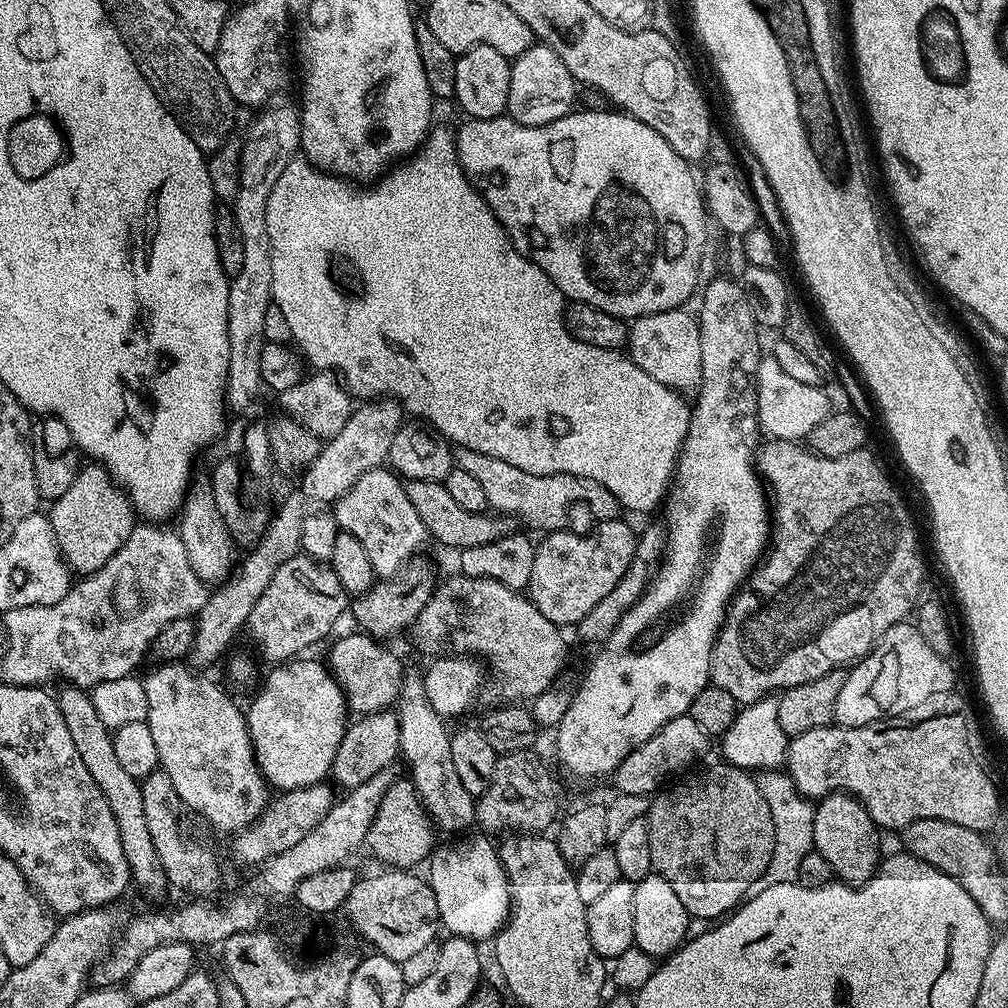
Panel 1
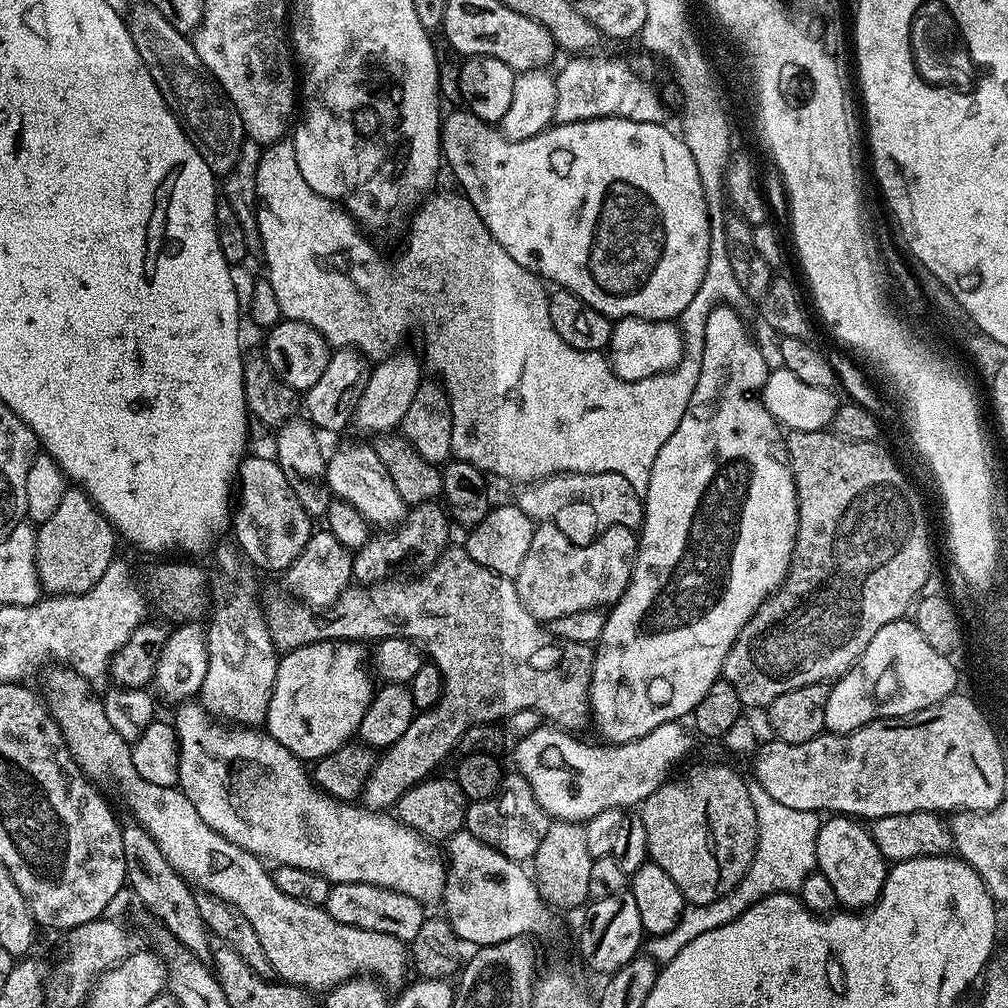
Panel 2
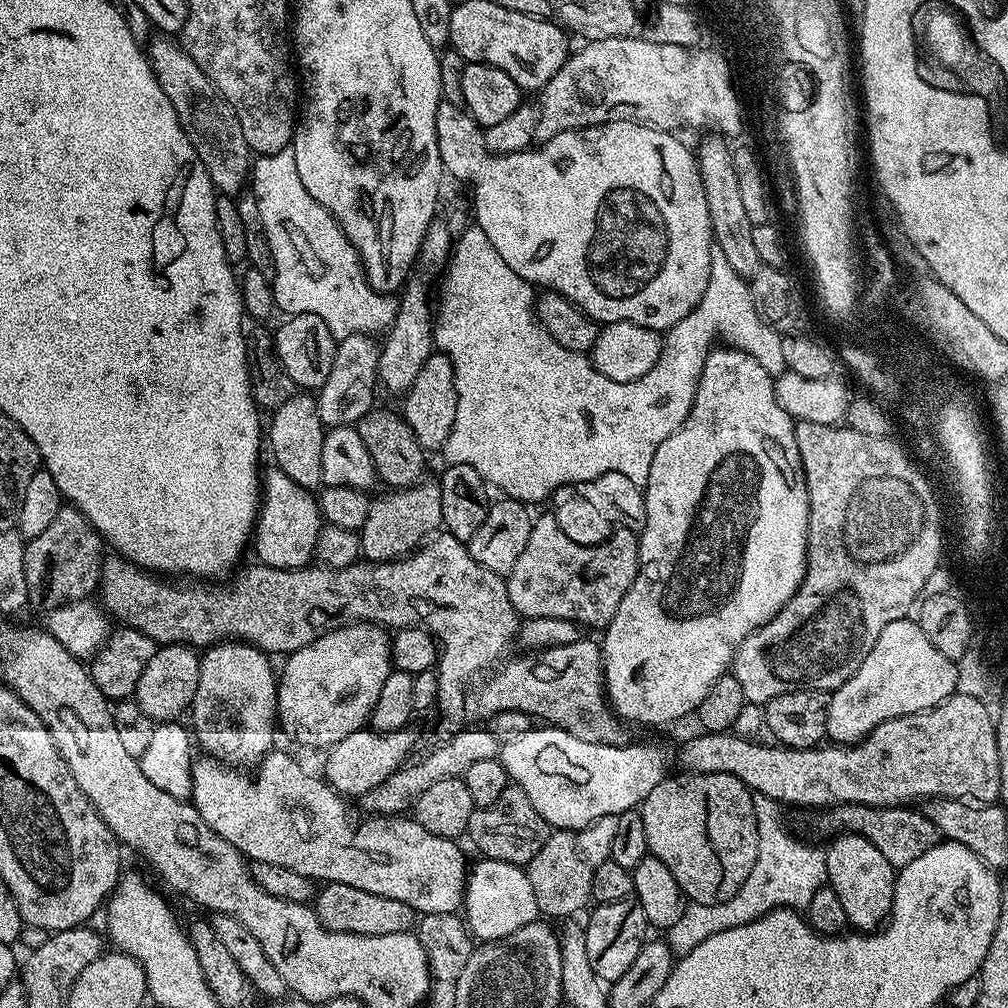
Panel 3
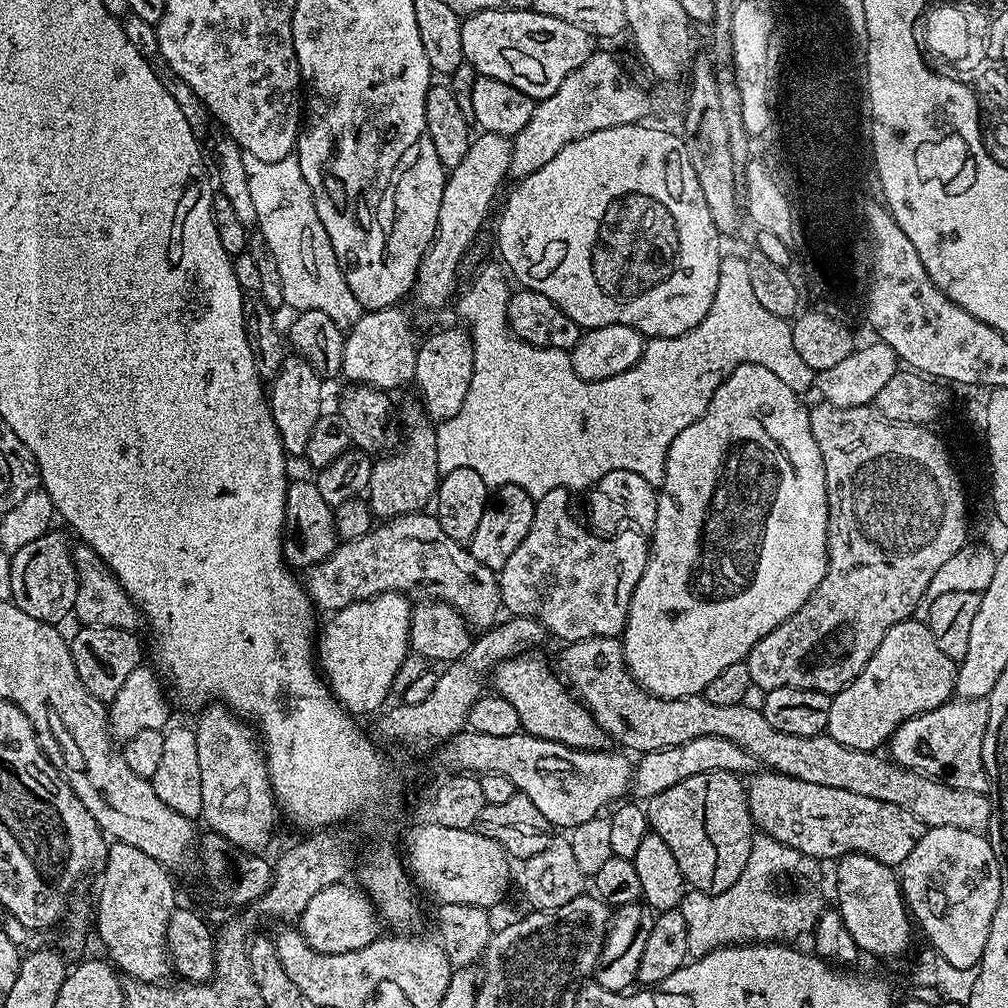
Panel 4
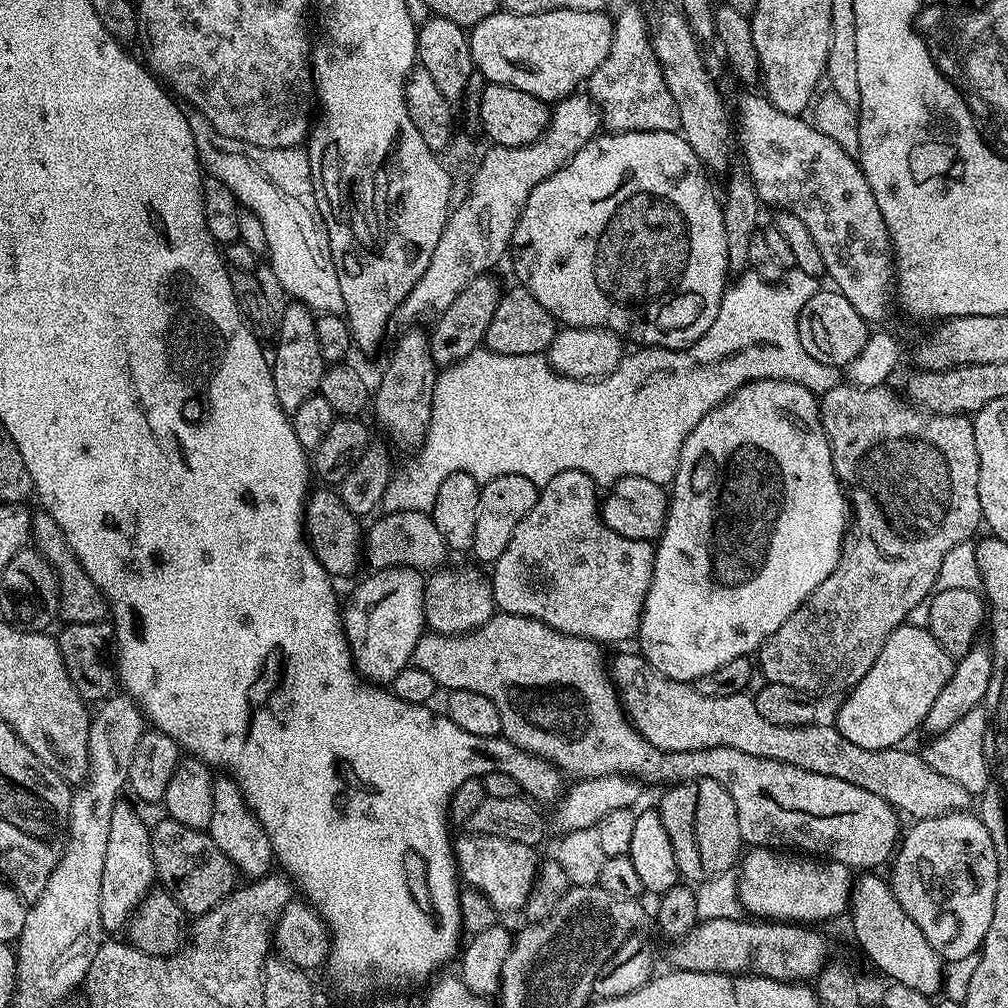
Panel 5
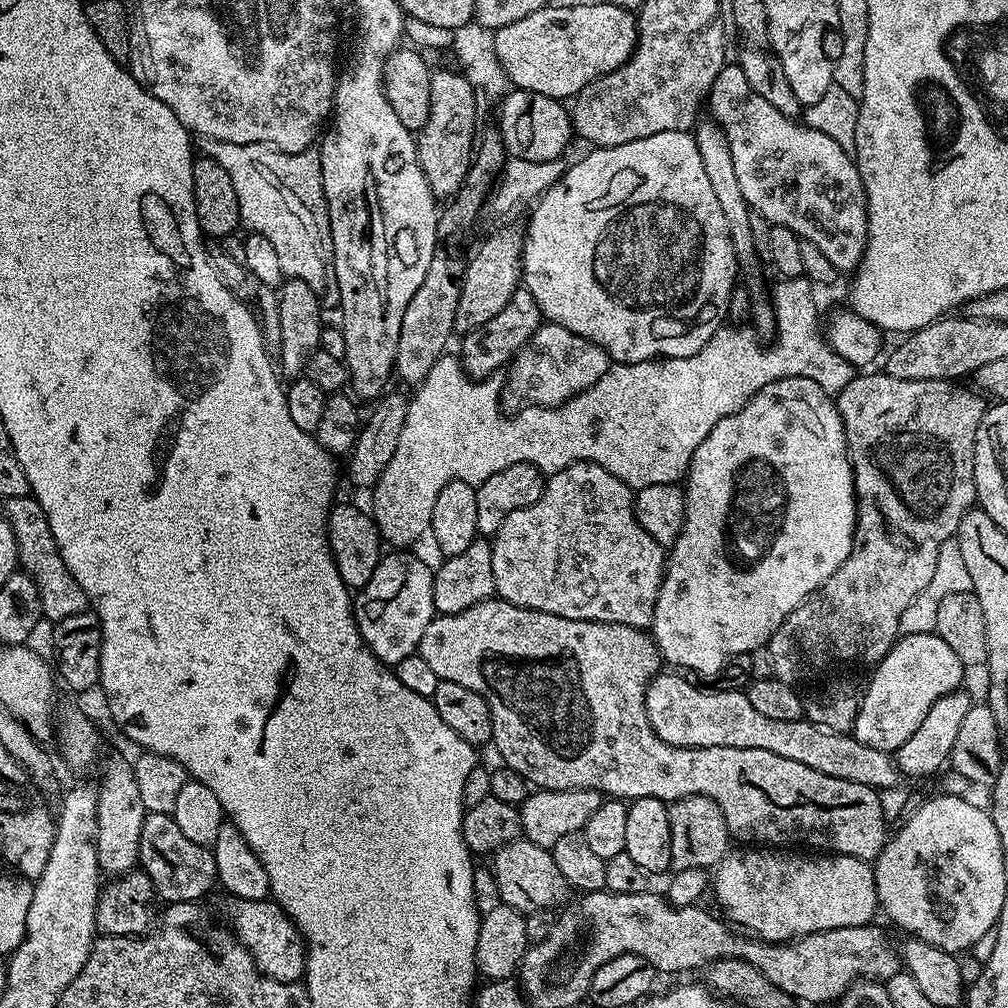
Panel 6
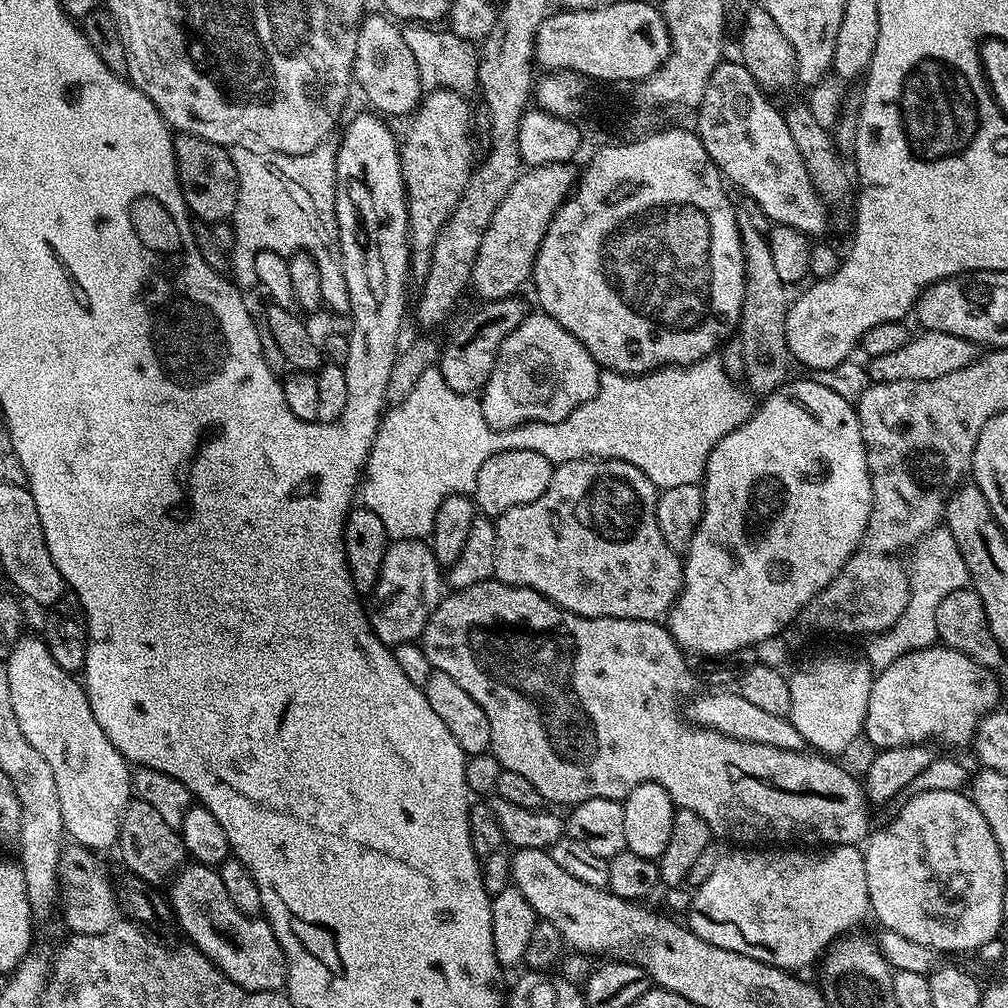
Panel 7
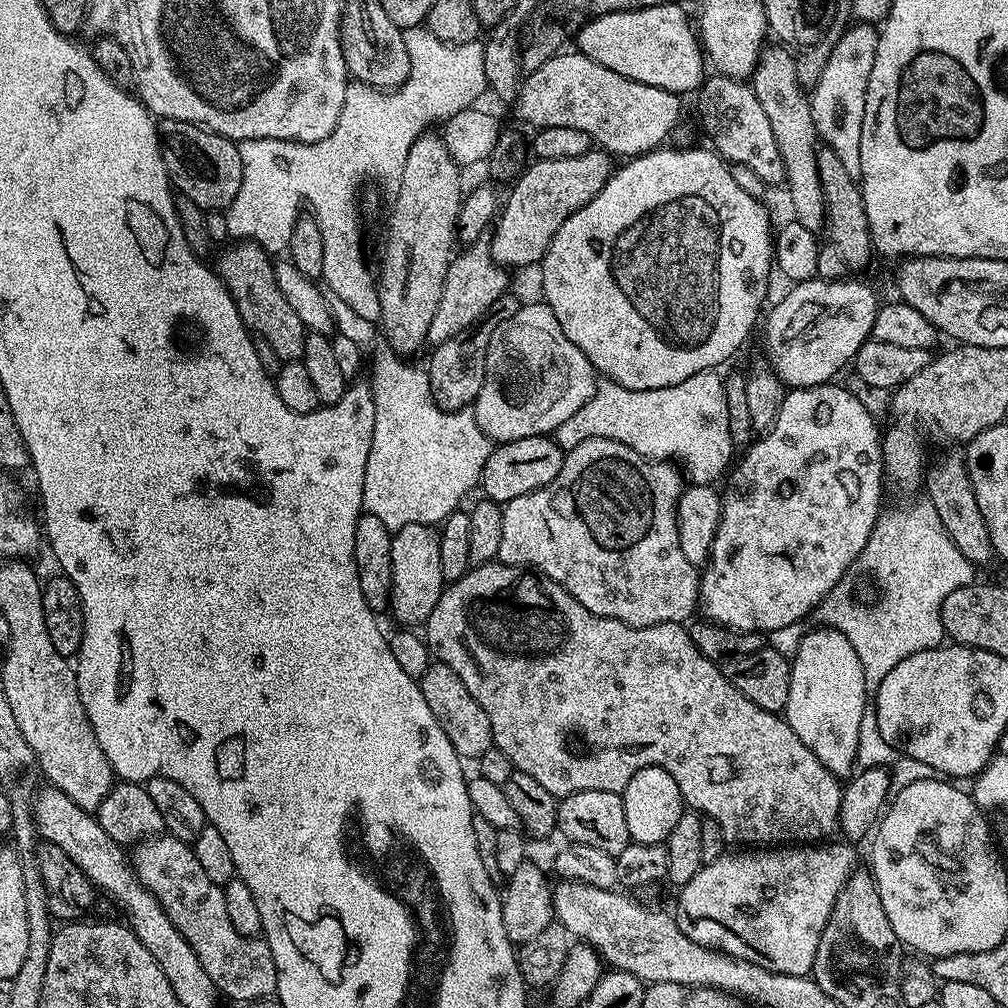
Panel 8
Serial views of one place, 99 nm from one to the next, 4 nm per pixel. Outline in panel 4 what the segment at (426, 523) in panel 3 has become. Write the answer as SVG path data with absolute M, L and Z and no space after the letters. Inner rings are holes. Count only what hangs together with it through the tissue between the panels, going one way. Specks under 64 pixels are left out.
M412 398L409 404L404 404L401 408L399 405L398 420L399 423L400 420L404 423L400 452L393 451L391 454L381 455L373 463L366 493L373 517L381 521L393 520L395 516L405 516L411 512L425 511L436 499L442 475L438 466L437 425L429 420L419 399Z

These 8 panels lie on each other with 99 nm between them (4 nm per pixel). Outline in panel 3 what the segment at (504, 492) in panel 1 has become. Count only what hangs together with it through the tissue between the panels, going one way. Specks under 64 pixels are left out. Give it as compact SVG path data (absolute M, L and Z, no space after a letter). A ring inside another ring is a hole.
M607 472L593 480L564 484L550 497L550 514L558 522L562 534L579 544L602 544L608 537L627 530L638 534L646 522L646 502L642 489L634 486L626 474Z

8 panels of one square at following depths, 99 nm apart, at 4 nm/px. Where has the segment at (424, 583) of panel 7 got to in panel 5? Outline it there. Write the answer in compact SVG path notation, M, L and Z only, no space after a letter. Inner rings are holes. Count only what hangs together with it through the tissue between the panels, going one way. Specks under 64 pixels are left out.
M375 569L342 604L344 633L352 663L365 680L377 685L391 685L398 670L409 667L414 646L425 635L424 581L417 569Z

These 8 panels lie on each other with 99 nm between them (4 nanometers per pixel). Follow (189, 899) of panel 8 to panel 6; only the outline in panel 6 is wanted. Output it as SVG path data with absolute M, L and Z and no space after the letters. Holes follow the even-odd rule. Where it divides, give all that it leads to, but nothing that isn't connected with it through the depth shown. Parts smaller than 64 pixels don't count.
M228 896L227 927L240 945L254 958L254 966L261 977L278 982L297 982L304 974L304 939L294 922L275 900L269 898L250 902L237 896Z

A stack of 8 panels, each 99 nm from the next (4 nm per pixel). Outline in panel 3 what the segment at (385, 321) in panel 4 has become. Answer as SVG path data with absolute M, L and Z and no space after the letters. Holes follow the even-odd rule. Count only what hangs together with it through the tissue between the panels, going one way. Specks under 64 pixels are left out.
M368 334L343 337L337 343L334 354L334 366L330 366L330 378L318 390L316 405L320 411L320 419L325 425L355 425L366 413L373 411L372 399L378 393L378 377L380 375L380 348Z

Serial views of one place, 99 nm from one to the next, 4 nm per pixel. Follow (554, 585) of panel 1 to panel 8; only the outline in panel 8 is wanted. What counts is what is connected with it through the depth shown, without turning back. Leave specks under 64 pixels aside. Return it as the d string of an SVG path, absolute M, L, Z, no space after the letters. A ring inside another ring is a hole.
M590 438L586 442L578 442L578 446L567 449L562 470L558 470L558 474L549 484L530 494L522 494L503 505L502 542L498 542L496 560L512 568L535 570L539 575L558 582L595 616L614 618L635 628L649 628L655 624L684 624L691 621L692 611L697 611L700 602L701 573L697 565L690 563L686 554L682 554L682 542L678 542L676 507L686 487L686 480L683 479L685 480L685 477L675 463L648 460L642 454L638 454L638 450L630 450L630 446L622 442L614 442L610 438Z

